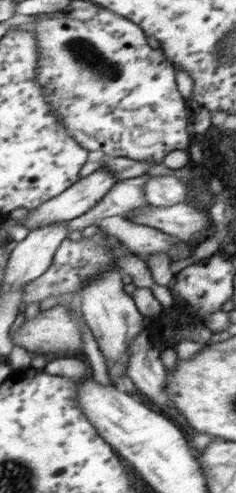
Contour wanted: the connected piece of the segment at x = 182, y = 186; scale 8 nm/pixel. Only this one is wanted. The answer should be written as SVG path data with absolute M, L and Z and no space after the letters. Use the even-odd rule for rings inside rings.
M152 176L146 184L147 202L153 206L173 206L188 195L189 186L176 176Z

